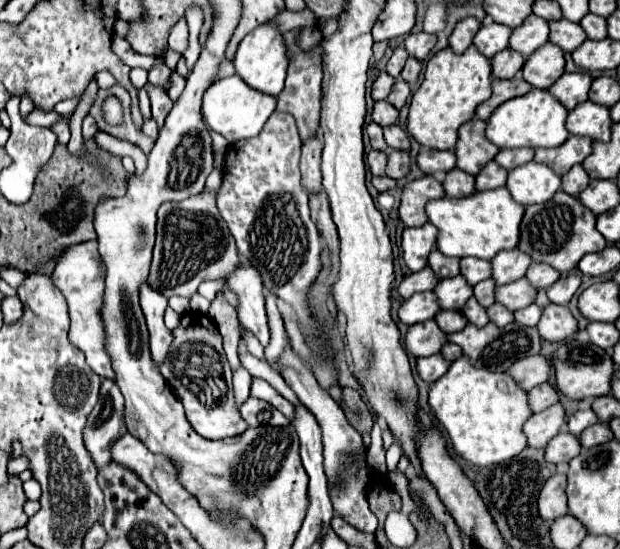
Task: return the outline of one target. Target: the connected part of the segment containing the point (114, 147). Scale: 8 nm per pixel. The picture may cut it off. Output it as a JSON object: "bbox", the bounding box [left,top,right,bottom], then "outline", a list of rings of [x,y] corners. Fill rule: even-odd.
{"bbox":[93,131,147,173],"outline":[[[99,131],[93,139],[95,139],[95,143],[97,143],[99,149],[103,149],[103,151],[107,151],[107,153],[111,153],[111,155],[131,157],[131,159],[135,161],[137,173],[143,173],[143,171],[145,171],[145,167],[147,167],[147,157],[145,157],[145,153],[143,153],[137,145],[133,145],[133,143],[129,143],[129,141],[121,141],[121,139],[111,137],[111,135],[107,135],[107,133],[101,133],[101,131]]]}

